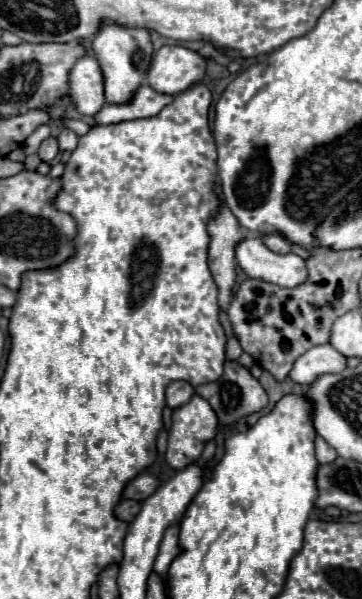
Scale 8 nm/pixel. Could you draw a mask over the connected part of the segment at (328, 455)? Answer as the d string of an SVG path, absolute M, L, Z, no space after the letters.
M316 437L314 445L316 445L316 459L318 459L318 463L332 463L336 459L336 451L322 437Z

